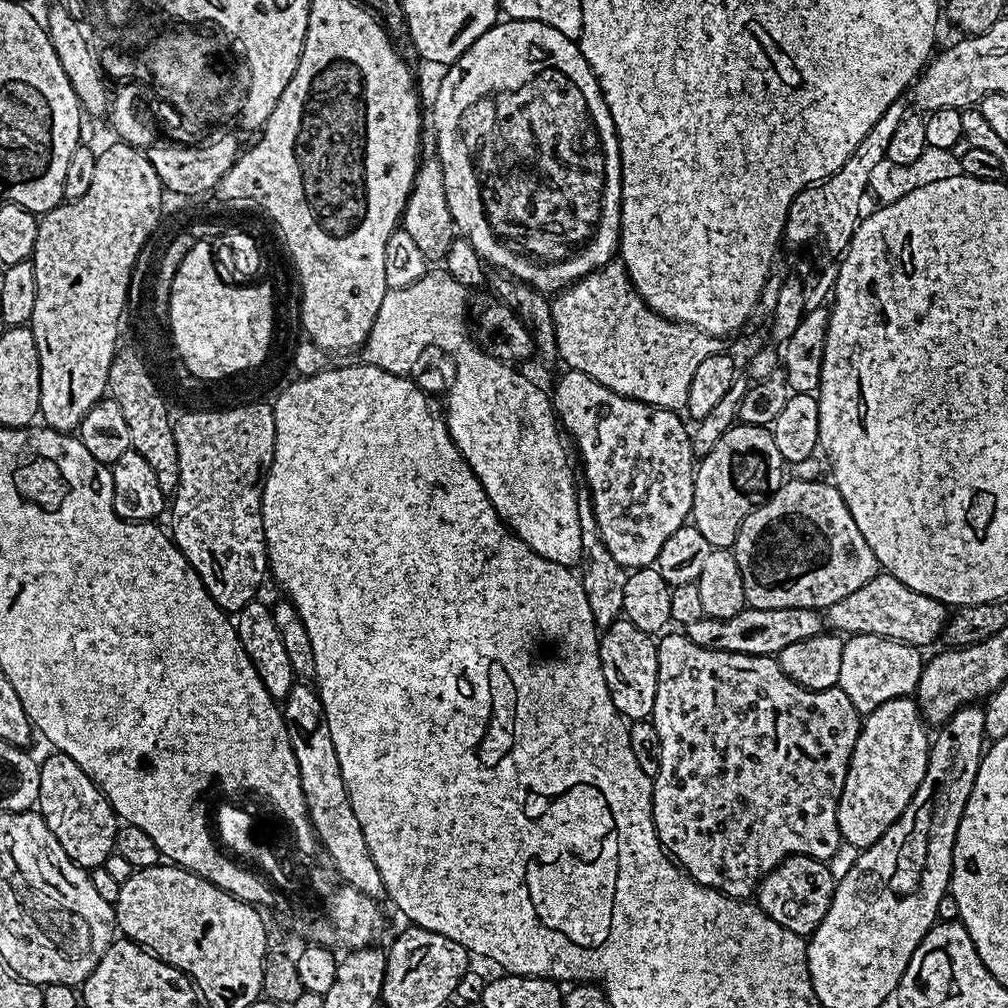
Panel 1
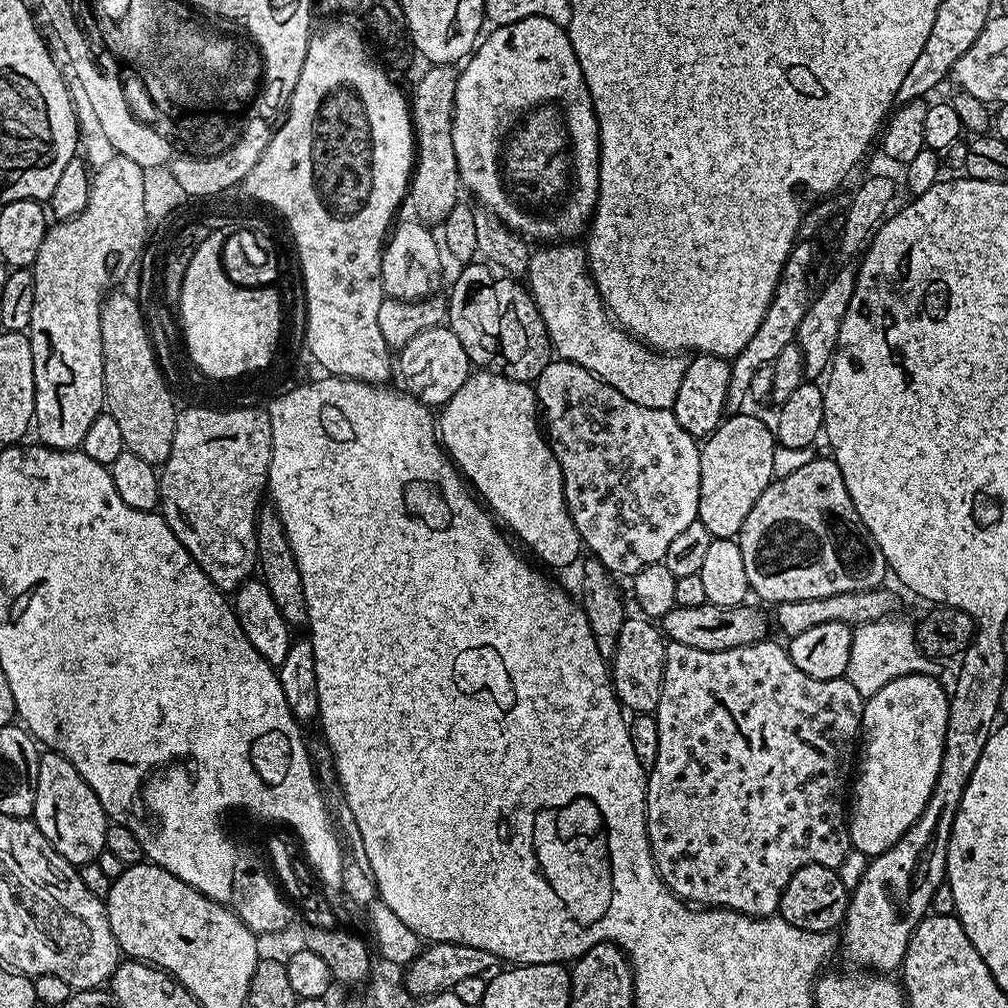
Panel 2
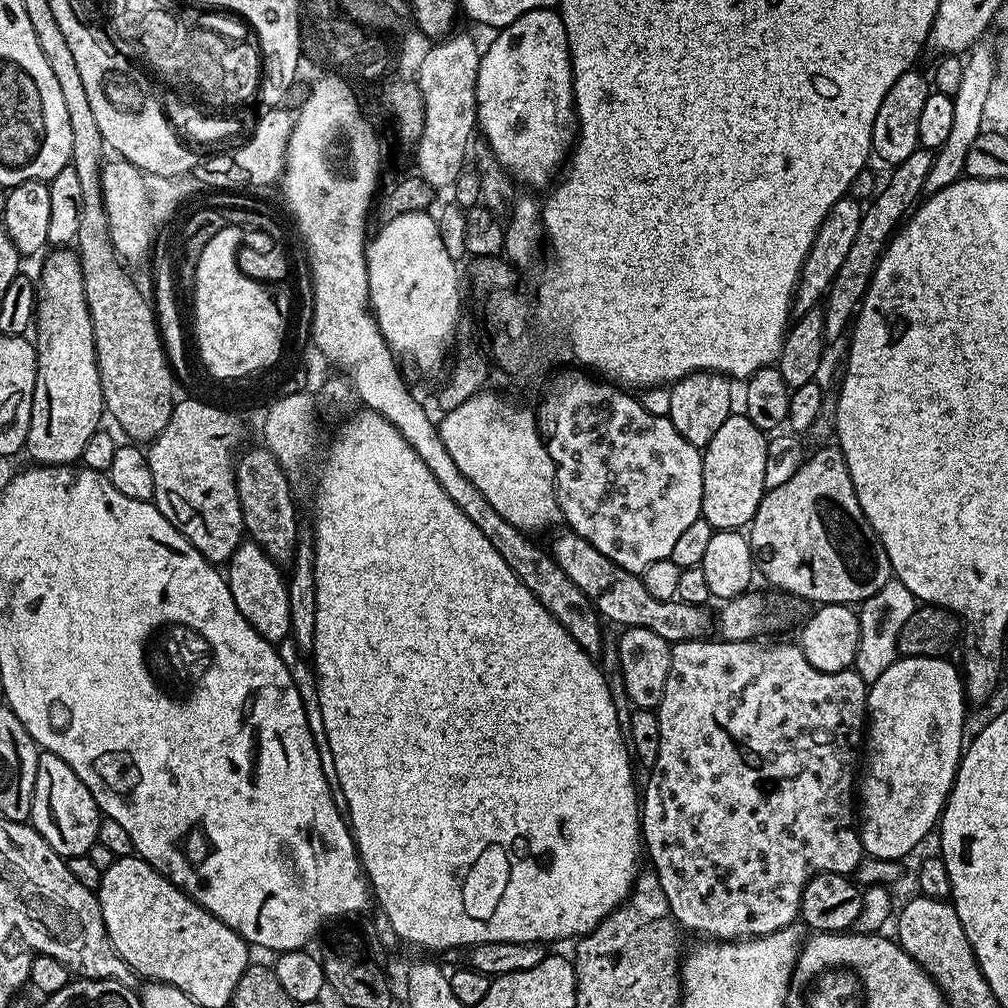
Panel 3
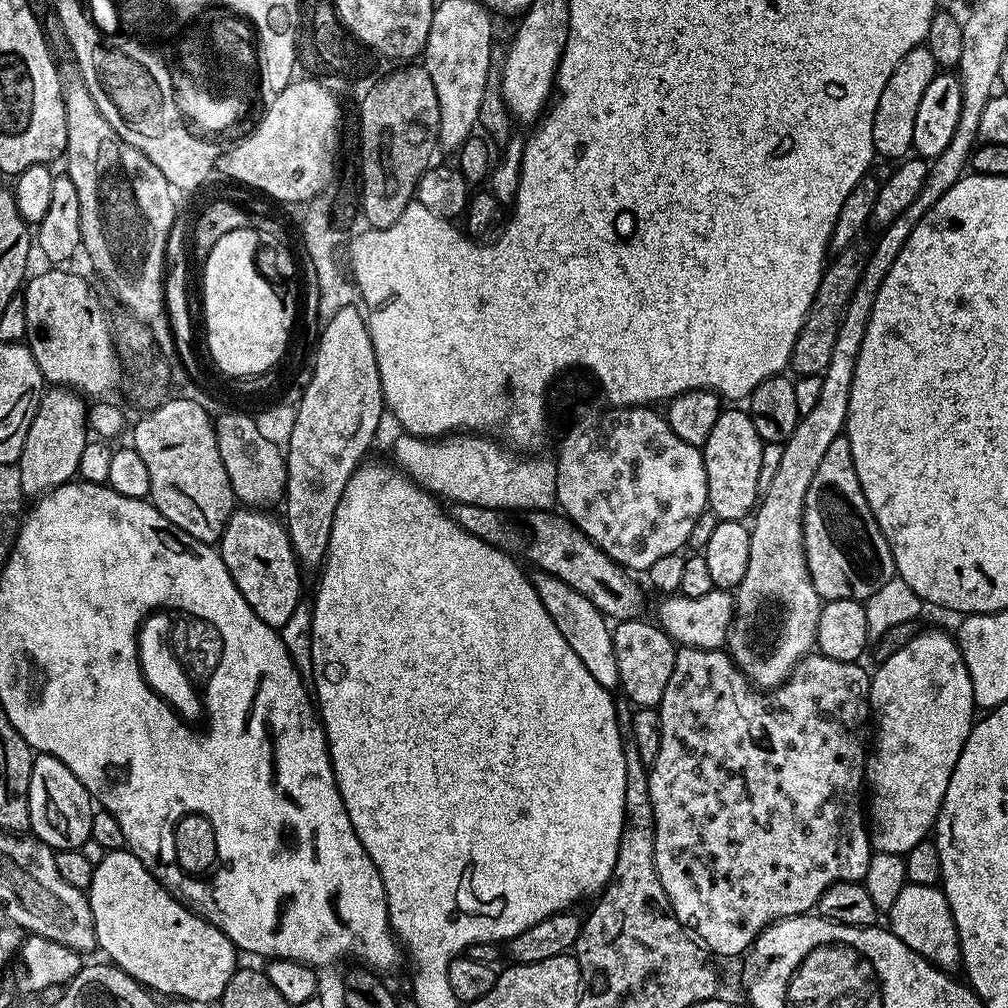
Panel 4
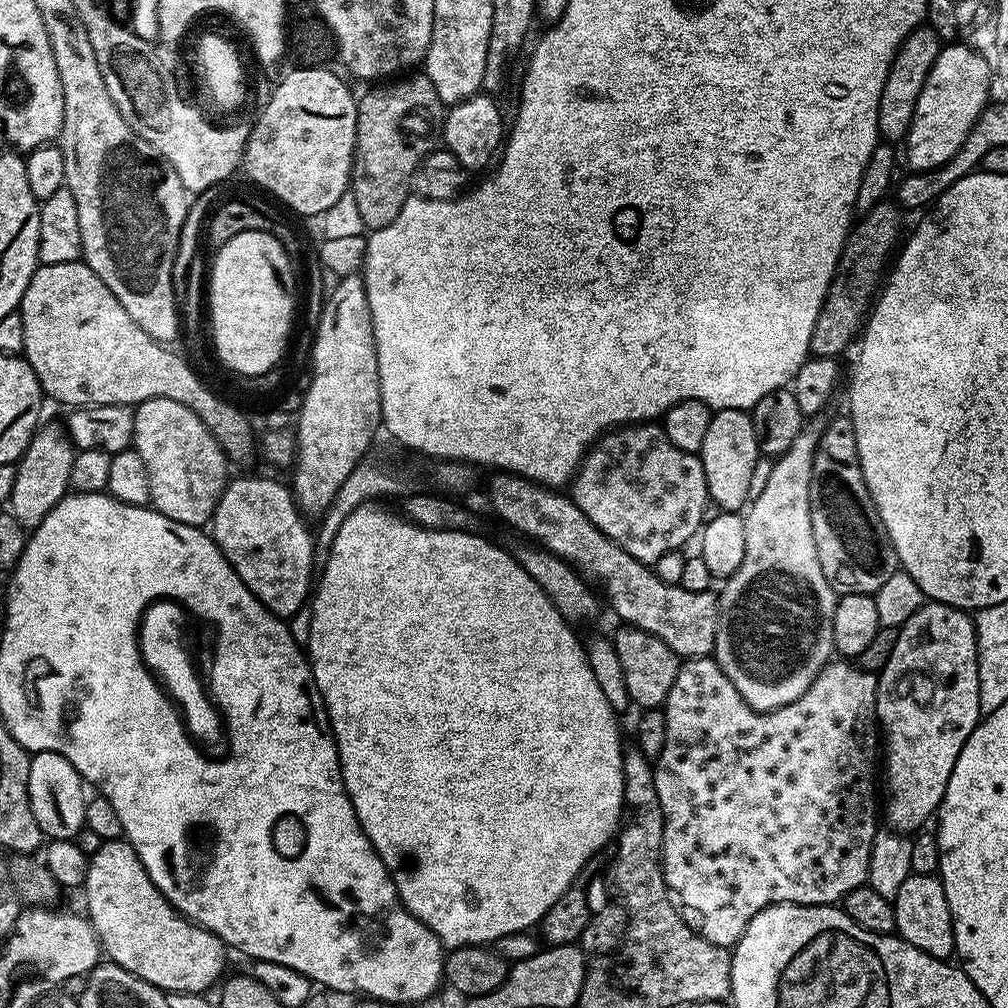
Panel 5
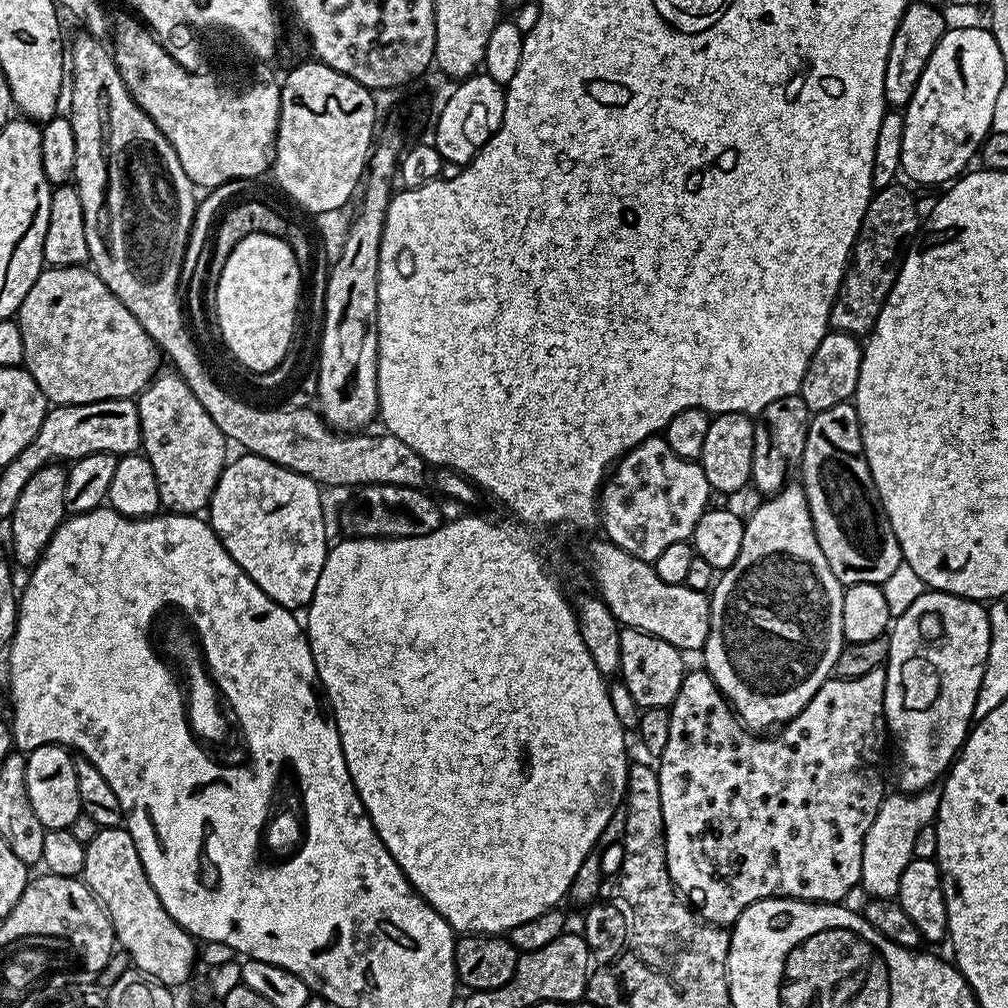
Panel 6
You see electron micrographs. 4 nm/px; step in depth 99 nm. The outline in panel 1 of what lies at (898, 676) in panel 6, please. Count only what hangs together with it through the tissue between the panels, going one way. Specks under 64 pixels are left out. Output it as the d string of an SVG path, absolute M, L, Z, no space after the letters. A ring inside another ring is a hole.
M906 696L882 702L882 706L863 717L838 802L841 841L853 843L863 850L878 842L878 838L898 822L902 810L910 806L914 790L918 790L922 778L926 778L930 747L928 731L930 728L920 713L920 705Z

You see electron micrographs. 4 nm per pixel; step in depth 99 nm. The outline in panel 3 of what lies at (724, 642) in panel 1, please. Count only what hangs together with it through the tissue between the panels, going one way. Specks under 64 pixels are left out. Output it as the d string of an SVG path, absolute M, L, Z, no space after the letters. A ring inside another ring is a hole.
M563 530L552 540L550 545L550 553L554 562L562 568L563 573L575 586L581 588L582 593L586 594L586 598L590 600L598 613L605 621L613 620L614 623L620 624L624 628L645 628L646 630L654 630L654 634L658 634L662 638L666 638L669 644L677 644L683 640L703 640L709 635L708 627L713 627L714 616L707 611L709 610L703 604L687 604L681 600L659 600L654 598L654 594L650 594L650 590L646 590L643 579L637 573L630 570L622 570L622 566L618 566L618 562L610 562L610 558L606 558L606 554L601 554L599 550L594 550L594 546L590 546L590 542L586 542L586 538L582 538L578 533L571 530Z

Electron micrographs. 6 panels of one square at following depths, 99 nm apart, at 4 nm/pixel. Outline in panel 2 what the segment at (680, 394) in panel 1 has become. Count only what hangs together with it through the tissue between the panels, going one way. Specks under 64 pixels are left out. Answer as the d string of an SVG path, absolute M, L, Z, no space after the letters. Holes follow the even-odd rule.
M552 242L537 247L540 249L535 249L529 258L526 284L545 323L553 353L590 370L602 382L614 386L618 394L638 402L638 406L672 409L688 360L680 354L649 348L612 319L596 292L585 249L576 246L572 242Z

